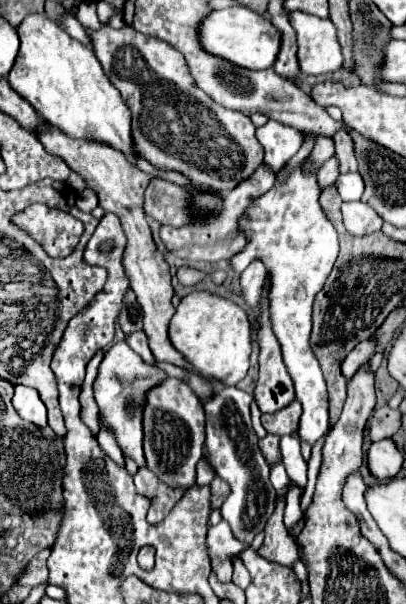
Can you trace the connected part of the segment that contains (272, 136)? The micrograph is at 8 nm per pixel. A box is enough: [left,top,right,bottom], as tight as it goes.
[257,120,303,174]

